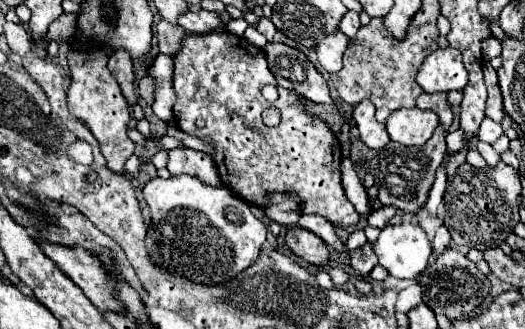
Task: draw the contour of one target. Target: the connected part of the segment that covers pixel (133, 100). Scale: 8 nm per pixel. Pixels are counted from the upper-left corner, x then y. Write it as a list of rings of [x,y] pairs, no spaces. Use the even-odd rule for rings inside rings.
[[[117,51],[109,57],[109,63],[107,63],[111,75],[115,77],[115,81],[121,85],[121,91],[125,93],[125,99],[129,103],[129,107],[137,105],[139,103],[139,97],[135,93],[137,85],[135,85],[135,75],[133,75],[133,63],[131,63],[131,57],[129,53],[125,51]]]

